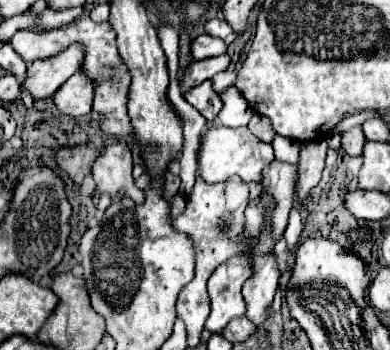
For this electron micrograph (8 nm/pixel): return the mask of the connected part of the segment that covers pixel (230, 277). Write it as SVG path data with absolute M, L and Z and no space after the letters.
M253 255L231 257L225 265L219 265L209 279L211 315L205 327L213 333L221 333L235 317L245 315L245 299L241 295L243 283L253 275Z

